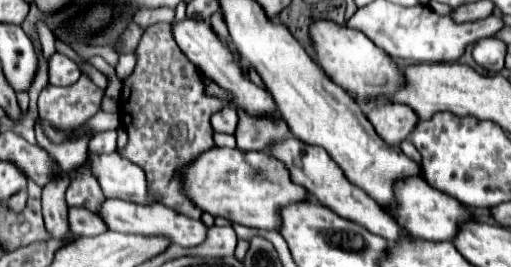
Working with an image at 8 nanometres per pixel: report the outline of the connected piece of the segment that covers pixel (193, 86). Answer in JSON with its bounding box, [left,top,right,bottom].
[120,24,224,218]

